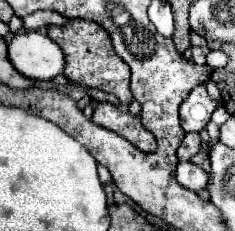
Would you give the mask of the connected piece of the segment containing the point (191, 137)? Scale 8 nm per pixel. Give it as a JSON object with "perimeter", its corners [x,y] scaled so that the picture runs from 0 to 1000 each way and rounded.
{"perimeter":[[[791,576],[774,628],[757,636],[757,688],[800,697],[851,654],[851,584],[843,576]]]}

